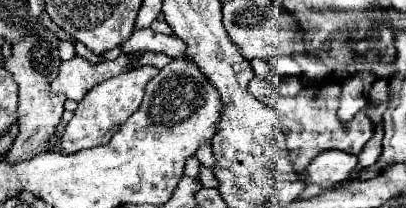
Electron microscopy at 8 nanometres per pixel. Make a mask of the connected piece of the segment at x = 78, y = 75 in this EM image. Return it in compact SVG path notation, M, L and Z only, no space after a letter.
M120 54L112 62L100 62L100 64L90 64L86 58L74 56L72 60L66 60L58 66L58 76L50 82L50 90L62 92L66 98L78 102L96 84L126 72L128 64L130 56L126 54Z

